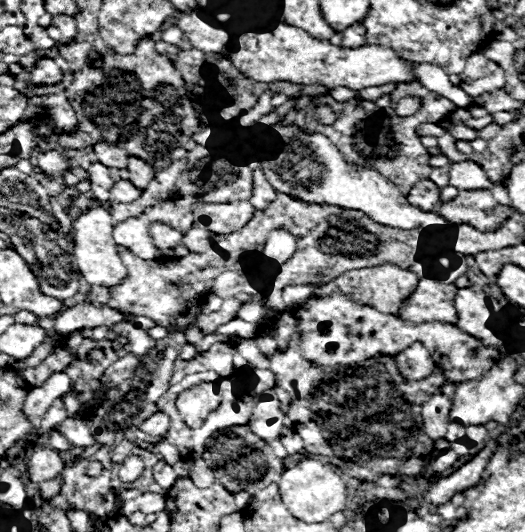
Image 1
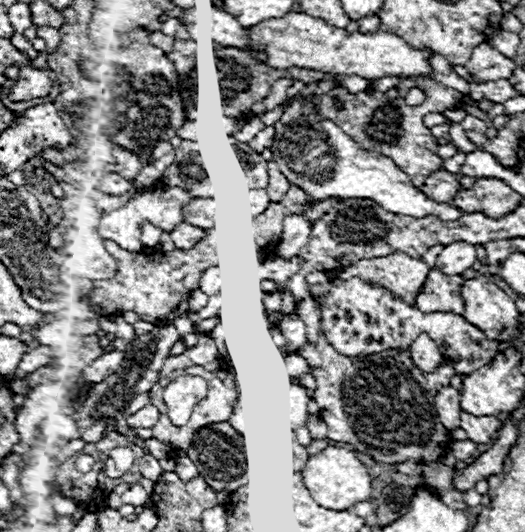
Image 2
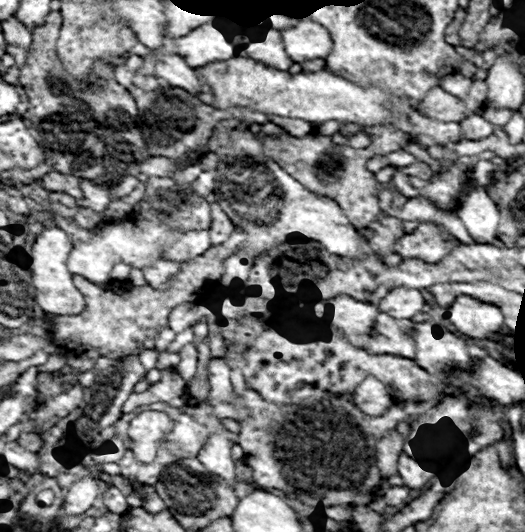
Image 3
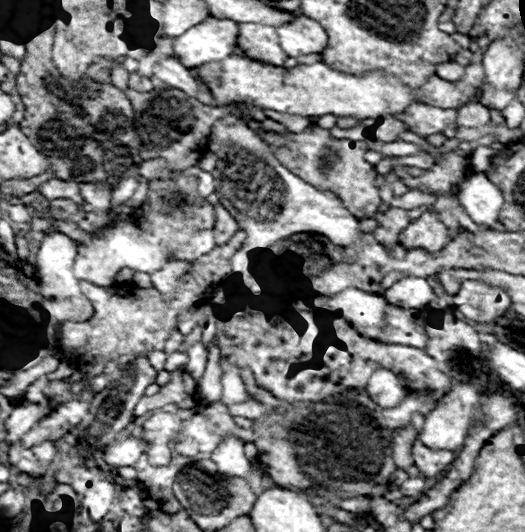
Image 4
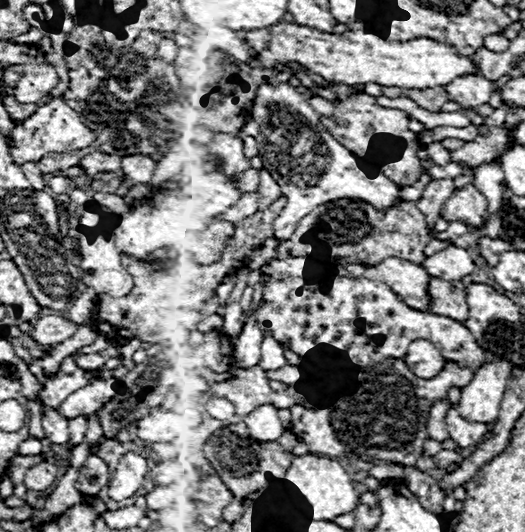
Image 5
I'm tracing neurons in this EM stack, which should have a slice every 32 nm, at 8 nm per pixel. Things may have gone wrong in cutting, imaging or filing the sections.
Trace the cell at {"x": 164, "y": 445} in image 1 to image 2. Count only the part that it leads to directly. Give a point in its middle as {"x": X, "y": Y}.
{"x": 157, "y": 449}

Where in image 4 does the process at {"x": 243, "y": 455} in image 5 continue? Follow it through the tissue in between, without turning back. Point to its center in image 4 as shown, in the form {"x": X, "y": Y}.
{"x": 214, "y": 500}

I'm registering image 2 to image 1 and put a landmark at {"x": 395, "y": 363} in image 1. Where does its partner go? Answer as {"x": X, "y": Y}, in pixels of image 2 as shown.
{"x": 407, "y": 352}

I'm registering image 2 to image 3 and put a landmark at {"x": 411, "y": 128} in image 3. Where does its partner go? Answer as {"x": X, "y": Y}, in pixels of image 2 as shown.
{"x": 460, "y": 85}

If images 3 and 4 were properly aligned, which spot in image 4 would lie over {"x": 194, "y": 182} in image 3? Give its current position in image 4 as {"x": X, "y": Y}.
{"x": 195, "y": 182}

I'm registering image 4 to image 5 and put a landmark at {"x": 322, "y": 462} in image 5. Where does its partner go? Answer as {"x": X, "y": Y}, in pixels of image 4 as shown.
{"x": 290, "y": 496}

